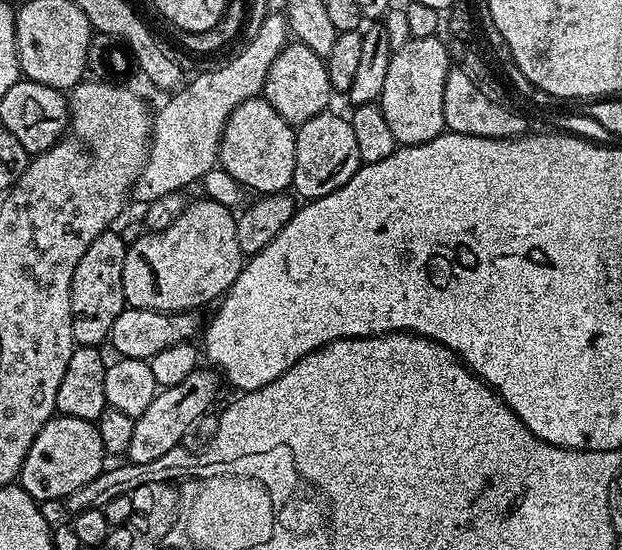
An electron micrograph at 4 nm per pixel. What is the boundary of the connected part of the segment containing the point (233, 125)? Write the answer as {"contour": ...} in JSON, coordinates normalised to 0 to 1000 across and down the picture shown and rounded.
{"contour":[[[421,176],[381,191],[352,258],[350,302],[367,311],[386,338],[416,355],[455,351],[468,340],[474,305],[474,240]]]}

